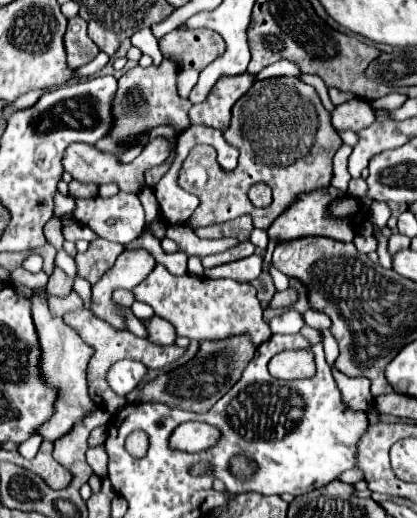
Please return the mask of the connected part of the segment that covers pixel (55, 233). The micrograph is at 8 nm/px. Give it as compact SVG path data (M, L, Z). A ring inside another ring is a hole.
M52 217L44 225L44 235L46 235L48 243L52 243L56 249L62 249L62 243L64 243L64 237L62 237L62 219L60 217Z

